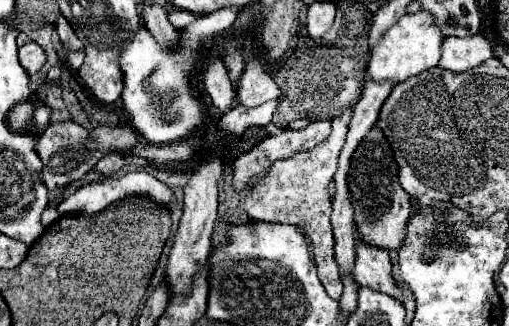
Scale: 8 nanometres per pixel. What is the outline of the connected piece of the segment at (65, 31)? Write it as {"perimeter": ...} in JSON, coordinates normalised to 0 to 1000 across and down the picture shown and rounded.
{"perimeter":[[[124,49],[108,67],[108,86],[112,86],[112,104],[116,104],[128,147],[136,147],[136,153],[159,153],[163,147],[163,129],[147,110],[147,98],[139,92],[136,67]]]}

